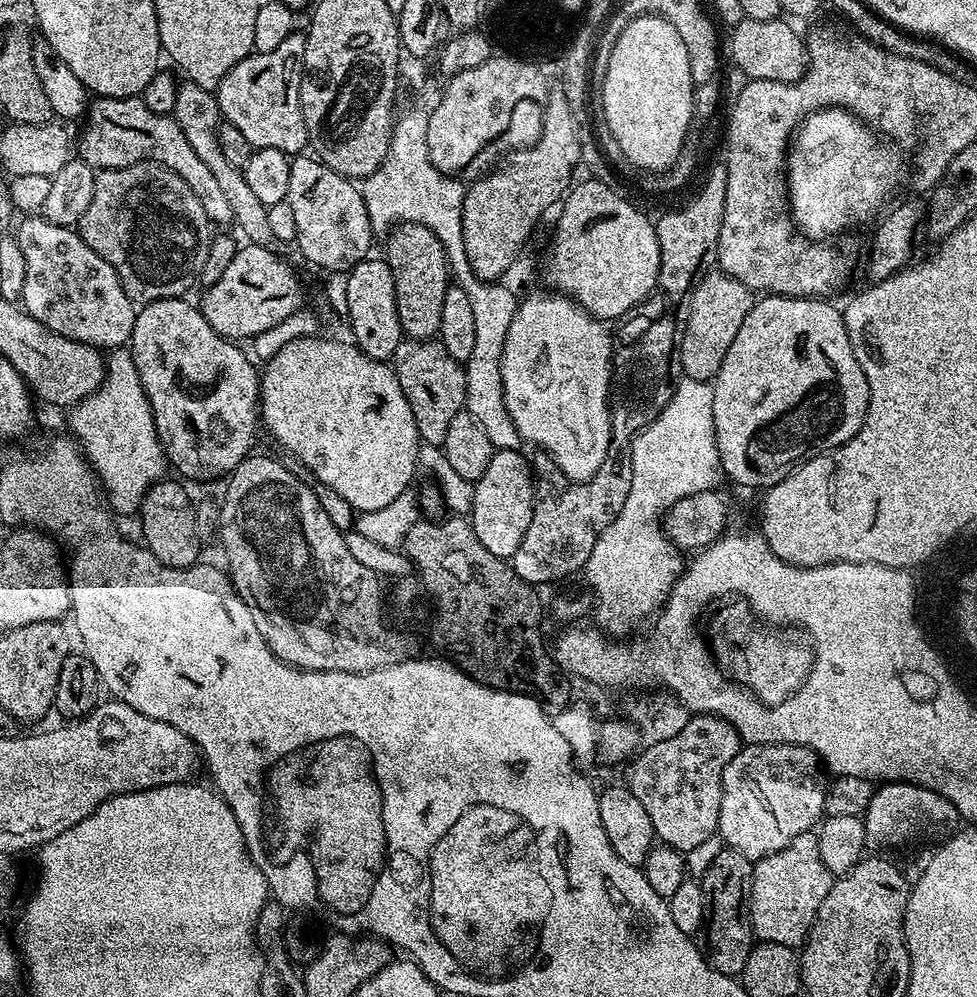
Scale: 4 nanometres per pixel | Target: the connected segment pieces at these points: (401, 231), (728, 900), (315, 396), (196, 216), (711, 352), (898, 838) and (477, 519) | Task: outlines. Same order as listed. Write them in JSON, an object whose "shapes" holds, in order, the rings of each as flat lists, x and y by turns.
{"shapes":[[[401,223,386,240,386,259,394,274,398,322,409,340,431,340,442,322,442,304,450,285,449,266,442,242,426,226]],[[724,846,721,847,718,858,710,862,704,875,699,877,698,883,704,891,704,927,702,929,702,948,708,958,708,965,727,976,739,977,741,970,746,966,746,958,750,958,750,950,754,943,752,931,752,915,748,905,748,897,752,894,752,865,738,850]],[[317,334,298,338,263,365,260,377,260,419,263,431,269,432,285,449,287,455,298,458,309,470,311,479,334,490,357,513,382,510,394,498,409,491,408,483,418,472,418,457,422,443,410,402,402,394,402,386,391,363,372,360,355,343,339,344,323,340]],[[145,162,97,171,94,198,90,198,86,214,82,214,78,231,82,242,86,242,86,246,98,254,98,258,106,258,106,262,114,266,132,303,143,306,152,300,183,297,184,291,195,280,201,279,206,266,206,254,210,254,214,225,208,219,198,194,194,194,194,190,190,190,190,186,174,170,164,164]],[[712,270,712,271,709,271,707,275,703,277,703,279,705,278,705,280,702,281,701,284,699,281,699,283,697,283,695,287,693,287,690,293,690,299,687,301,687,304,686,304,686,312,688,308,688,317,686,317,685,320,683,317,682,331,679,333,679,336,678,336,678,343,680,346,680,370,681,370,681,373,683,373,683,375,687,377,687,379,689,380,706,380,709,382,715,380,716,375,718,374,718,370,722,366,722,360,726,358,726,350,730,350,730,346,731,344,733,344,734,338,735,336,738,335,738,330,742,326,742,321,746,319,746,314,750,314,750,310,752,309,752,306,754,303,754,293,752,289,747,288,746,285,744,285,742,282,738,282,738,278,730,278,724,272,719,270]],[[884,782,873,791,870,806,862,817,866,841,876,848,896,848,911,840,936,840,955,833,958,828,956,807,942,794,926,790,917,784]],[[514,449,493,451,486,474,474,482,470,523,474,534,478,534,478,542,495,556,510,558,514,555,518,546,522,546,522,538,526,538,526,526,530,526,534,473,529,457,523,454]]]}

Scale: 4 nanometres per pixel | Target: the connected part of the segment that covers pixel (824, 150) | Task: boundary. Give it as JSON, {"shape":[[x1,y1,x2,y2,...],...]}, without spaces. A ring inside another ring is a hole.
{"shape":[[822,108,807,116,796,129,786,156,788,207,797,228,808,239,824,242,836,238,832,236,846,231,851,224,875,221,881,215,880,207,895,194,896,187,904,180,904,156,899,150,895,143,881,138,863,120,844,108]]}

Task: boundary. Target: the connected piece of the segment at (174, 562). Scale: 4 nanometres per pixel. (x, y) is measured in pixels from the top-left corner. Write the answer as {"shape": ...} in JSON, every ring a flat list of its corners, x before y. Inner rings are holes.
{"shape":[[161,478,148,487,138,513,143,543,162,562,171,568,190,568,201,559,202,541,196,525,196,504,188,497,179,479]]}

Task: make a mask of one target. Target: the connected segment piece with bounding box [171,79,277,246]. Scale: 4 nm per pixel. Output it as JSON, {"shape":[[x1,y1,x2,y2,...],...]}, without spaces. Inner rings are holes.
{"shape":[[185,79,178,87,178,98,174,98,174,110,171,115,176,117,178,126,182,126,182,134,186,134,186,142,190,142,194,154,198,154,198,158,202,158,202,162,206,162,206,167,210,170,210,174,214,174,218,186,222,186,222,192,230,201,230,210,234,217,235,227,238,226,244,231,245,237,243,239,254,244,275,245,277,240,271,233,269,219,267,218,269,205,263,204,250,191,243,171,230,166,230,162,226,162,226,154,222,154,220,149,218,134,220,133,222,117,215,91,211,88,198,86,192,80]]}

